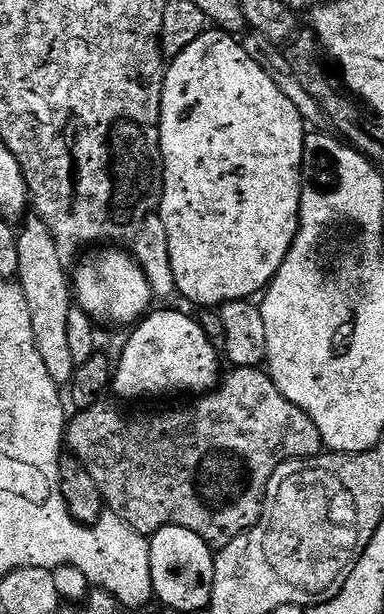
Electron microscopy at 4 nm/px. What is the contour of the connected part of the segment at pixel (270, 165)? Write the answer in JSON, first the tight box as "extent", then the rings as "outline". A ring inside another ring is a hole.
{"extent":[157,29,305,309],"outline":[[[208,29],[170,60],[163,77],[159,118],[163,189],[157,213],[169,233],[176,292],[196,303],[196,308],[219,309],[224,303],[250,300],[281,269],[299,231],[304,138],[305,124],[301,113],[293,109],[293,101],[273,85],[234,34]]]}

